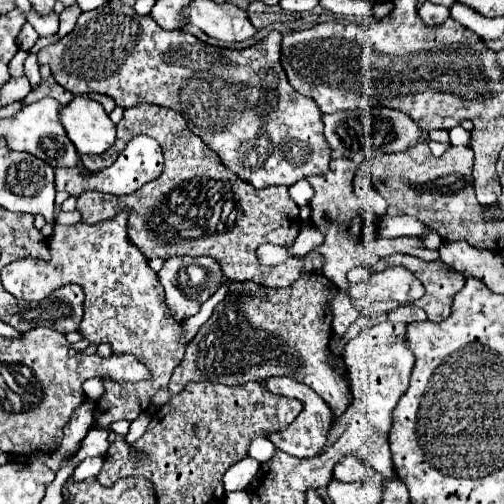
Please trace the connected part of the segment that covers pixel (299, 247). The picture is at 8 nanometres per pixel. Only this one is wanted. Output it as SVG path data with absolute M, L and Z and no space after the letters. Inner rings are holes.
M303 225L297 241L293 243L291 251L293 255L307 255L309 251L313 251L319 243L323 243L323 237L319 235L319 231L315 231L313 225Z

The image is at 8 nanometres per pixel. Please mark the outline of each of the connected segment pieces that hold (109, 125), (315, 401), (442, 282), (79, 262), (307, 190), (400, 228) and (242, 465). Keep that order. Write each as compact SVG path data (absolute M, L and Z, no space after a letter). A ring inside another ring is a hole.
M75 97L61 109L61 123L79 153L103 153L115 143L115 123L105 109L89 99Z
M271 377L271 379L265 381L265 385L267 385L267 389L271 389L277 395L295 397L305 405L305 411L301 411L299 417L285 431L269 435L269 439L275 443L275 447L289 453L289 455L295 455L295 457L315 457L315 455L319 455L327 447L327 435L333 429L333 421L335 421L333 409L313 389L309 389L307 385L291 379L291 377Z
M391 255L391 265L401 265L415 273L415 277L423 283L425 295L417 299L413 305L421 307L427 313L429 321L443 321L451 313L451 303L455 293L465 285L465 275L449 269L441 259L437 261L423 261L411 255Z
M121 211L111 219L105 219L97 225L87 225L83 221L65 227L65 225L55 225L55 233L51 237L51 259L41 261L41 259L31 259L23 257L21 261L13 261L1 269L1 279L3 287L15 295L17 299L23 301L39 301L47 297L53 289L61 287L63 283L79 283L85 291L85 313L79 331L85 335L89 343L111 343L113 353L133 353L141 361L145 361L153 369L153 381L139 381L139 383L115 383L115 381L105 381L105 395L97 403L97 411L93 417L97 417L97 425L105 427L113 421L119 419L135 419L139 413L143 413L149 407L151 397L169 385L173 369L181 363L181 357L185 355L185 349L189 343L183 343L183 323L173 321L173 315L169 313L169 307L165 305L165 291L157 283L157 273L151 271L149 259L129 241L127 235L127 221L129 221L129 211Z
M301 179L301 181L297 181L295 185L289 187L289 195L291 195L291 199L301 207L301 205L307 205L307 203L311 201L311 197L313 197L313 187L311 187L305 179Z
M401 215L401 217L381 217L377 223L377 231L381 237L419 237L425 247L429 249L439 249L441 245L441 237L437 237L437 233L433 233L427 225L421 225L421 221L409 217L409 215Z
M251 457L243 459L243 461L237 461L235 465L231 465L223 477L223 483L225 483L225 491L245 491L247 489L247 483L253 481L253 477L257 475L259 471L259 463Z

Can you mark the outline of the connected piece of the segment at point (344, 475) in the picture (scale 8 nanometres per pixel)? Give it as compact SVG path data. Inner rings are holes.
M341 457L333 467L333 479L337 481L365 481L371 479L371 469L363 459L357 457Z

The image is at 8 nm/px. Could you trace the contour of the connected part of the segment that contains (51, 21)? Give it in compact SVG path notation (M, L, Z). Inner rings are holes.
M31 11L29 17L27 17L27 21L35 27L35 31L37 31L41 37L55 35L57 29L59 29L59 15L55 15L55 13L51 13L51 15L47 15L47 17L41 17L41 15L37 15L37 13Z

